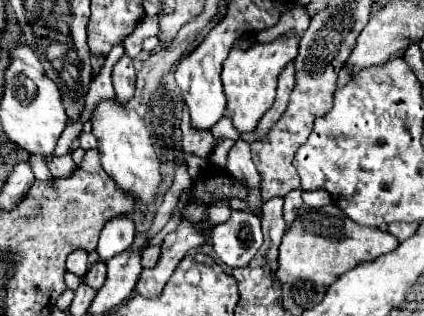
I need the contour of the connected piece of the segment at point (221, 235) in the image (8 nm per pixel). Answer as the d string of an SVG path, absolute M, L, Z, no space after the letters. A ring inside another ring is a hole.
M232 209L226 223L204 227L202 233L228 267L246 267L262 245L260 219L248 211Z

